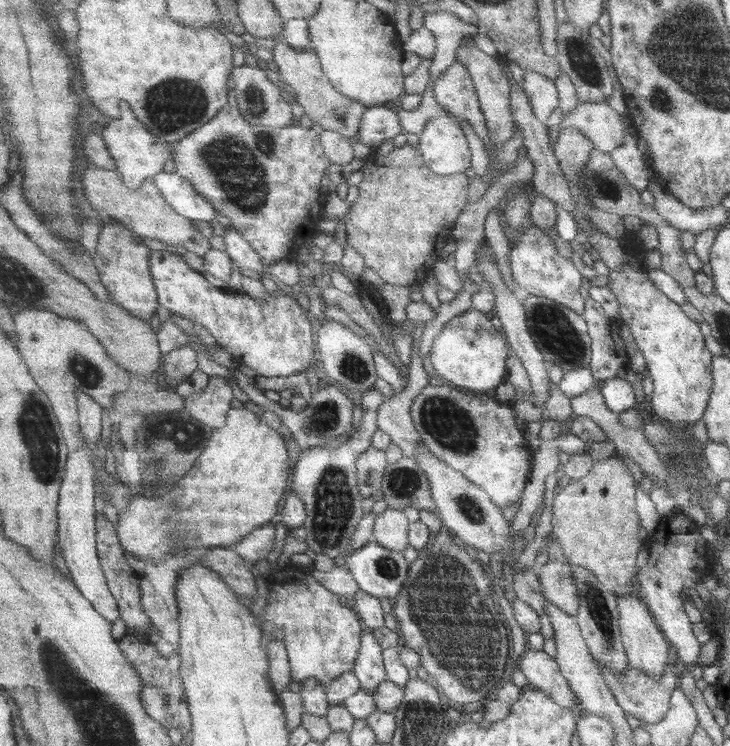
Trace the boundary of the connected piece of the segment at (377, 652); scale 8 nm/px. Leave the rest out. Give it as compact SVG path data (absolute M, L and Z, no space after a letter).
M373 632L362 634L362 647L354 668L363 690L373 692L388 679L383 658L384 648Z

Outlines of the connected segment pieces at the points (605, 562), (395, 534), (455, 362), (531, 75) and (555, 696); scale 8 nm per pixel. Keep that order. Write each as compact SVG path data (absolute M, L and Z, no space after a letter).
M610 456L607 459L591 460L589 473L581 479L570 479L569 483L554 492L551 511L552 534L561 547L562 555L570 564L582 566L595 575L609 591L614 592L618 586L634 584L635 555L641 541L637 536L640 527L637 513L634 509L633 494L635 484L631 474L619 457Z
M387 507L377 515L374 540L385 548L403 552L410 546L410 523L404 511Z
M475 308L451 319L443 326L434 339L429 355L434 371L447 380L448 384L475 394L493 394L506 381L509 356L511 355L503 333L495 328L486 313Z
M524 70L524 91L534 117L546 126L546 120L553 109L558 106L558 94L551 80L533 72Z
M526 647L521 655L519 669L526 677L529 687L546 693L555 704L563 708L577 707L580 710L578 720L586 714L567 681L561 676L553 657L542 650L536 651Z

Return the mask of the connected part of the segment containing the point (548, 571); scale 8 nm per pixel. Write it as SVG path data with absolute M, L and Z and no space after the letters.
M548 560L536 571L544 600L547 599L557 610L574 618L580 602L570 568L563 561Z

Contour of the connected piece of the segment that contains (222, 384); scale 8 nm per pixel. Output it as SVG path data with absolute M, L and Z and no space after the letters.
M216 376L209 379L204 391L185 398L186 411L213 429L227 426L228 412L233 402L233 390L227 378Z

